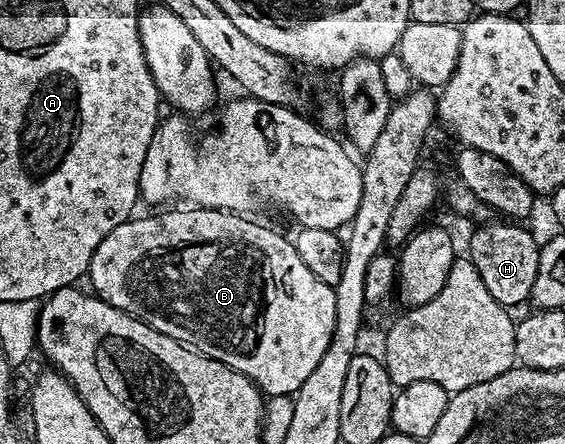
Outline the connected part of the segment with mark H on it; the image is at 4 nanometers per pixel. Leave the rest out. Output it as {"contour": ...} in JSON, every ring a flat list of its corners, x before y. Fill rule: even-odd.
{"contour":[[484,221,468,239,467,258,471,259,482,285,490,289,490,297,503,307,515,309,519,303,527,304,537,276,541,244,535,237,516,221]]}

